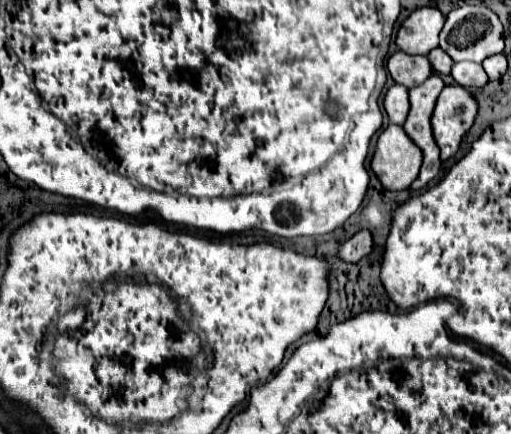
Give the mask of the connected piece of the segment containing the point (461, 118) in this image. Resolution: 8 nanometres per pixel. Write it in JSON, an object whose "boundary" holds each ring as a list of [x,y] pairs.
{"boundary":[[[447,85],[441,91],[431,117],[435,139],[441,149],[441,161],[447,161],[459,151],[459,145],[465,133],[473,127],[477,113],[477,99],[461,85]]]}

